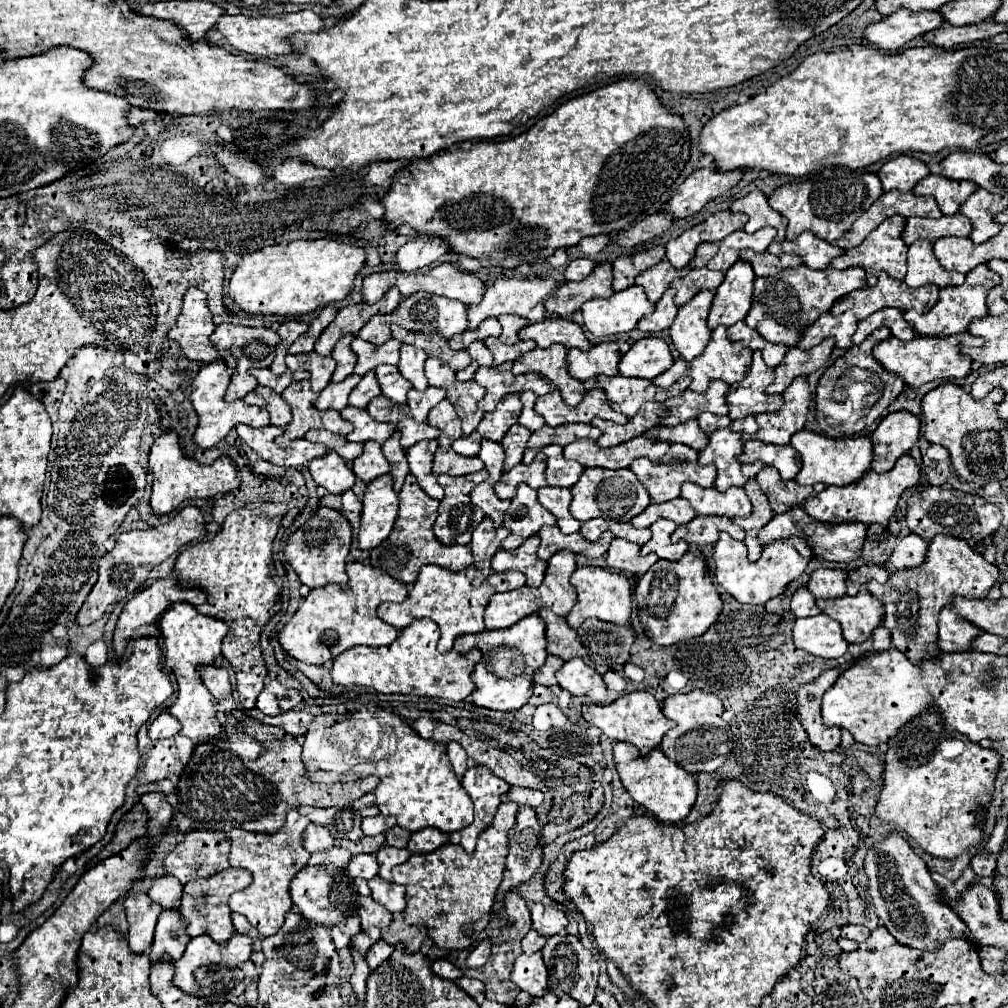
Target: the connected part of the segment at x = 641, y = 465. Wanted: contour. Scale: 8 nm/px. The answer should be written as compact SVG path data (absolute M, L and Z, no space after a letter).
M672 444L670 452L666 452L666 456L656 462L648 460L648 458L638 458L632 462L630 470L638 476L642 486L648 490L652 502L658 502L658 504L680 496L682 482L694 482L702 488L710 488L710 486L714 486L714 480L716 480L716 466L700 466L698 452L686 444Z

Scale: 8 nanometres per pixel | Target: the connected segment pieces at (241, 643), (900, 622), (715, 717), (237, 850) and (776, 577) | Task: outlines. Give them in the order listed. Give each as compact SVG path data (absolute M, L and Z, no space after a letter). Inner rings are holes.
M274 502L246 504L226 516L222 530L210 542L198 542L194 546L188 546L188 550L184 550L178 556L174 566L174 574L184 586L200 586L202 590L208 592L208 600L202 606L198 606L198 612L224 620L230 626L222 642L222 654L236 670L238 696L246 710L254 708L256 698L264 688L264 678L268 676L268 668L260 650L260 634L262 628L268 624L268 620L276 612L280 612L280 588L272 580L272 542L278 534L278 526L286 512L288 512L288 504L274 504Z
M938 534L930 542L930 548L928 548L928 554L926 554L926 562L922 566L906 568L906 570L900 570L896 574L892 574L886 584L868 582L868 590L884 606L884 626L890 630L892 646L896 650L900 650L910 662L920 666L924 660L934 660L934 658L942 656L942 650L936 644L938 642L938 614L940 614L940 610L944 606L948 606L954 596L964 596L964 598L972 598L972 600L984 600L988 596L990 588L996 582L998 582L998 568L994 564L988 564L982 554L974 552L960 538Z
M702 690L668 696L664 700L664 714L670 720L676 720L676 728L664 736L660 750L668 758L676 760L690 774L716 772L728 760L728 754L730 754L730 748L726 748L730 738L728 734L730 728L722 720L722 712L724 712L724 706L718 700L718 696L702 692Z
M290 810L284 826L276 834L252 834L244 830L230 830L226 838L230 840L230 866L240 866L252 874L252 884L228 898L232 912L240 912L250 920L250 924L260 932L260 938L272 936L284 924L286 912L292 908L290 900L290 880L306 866L310 854L302 846L302 832L308 826L308 818Z
M720 532L720 540L714 546L714 562L716 562L716 580L718 584L730 592L738 602L744 604L766 604L770 598L776 598L784 592L784 588L796 580L806 564L812 560L812 548L804 538L788 538L774 544L764 546L762 556L756 562L748 562L744 542L730 538L726 532Z

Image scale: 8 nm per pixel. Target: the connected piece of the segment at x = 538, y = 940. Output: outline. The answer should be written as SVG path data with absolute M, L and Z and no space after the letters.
M530 930L524 938L522 938L522 952L532 954L542 950L542 946L546 944L546 936L540 936L536 930Z

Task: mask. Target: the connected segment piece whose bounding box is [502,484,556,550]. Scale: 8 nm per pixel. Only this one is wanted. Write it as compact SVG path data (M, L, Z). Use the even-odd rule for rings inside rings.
M520 484L504 516L504 526L510 530L510 536L502 542L502 548L516 550L526 538L534 536L542 526L552 524L556 524L556 518L546 508L542 508L542 504L536 498L536 490L528 484Z

